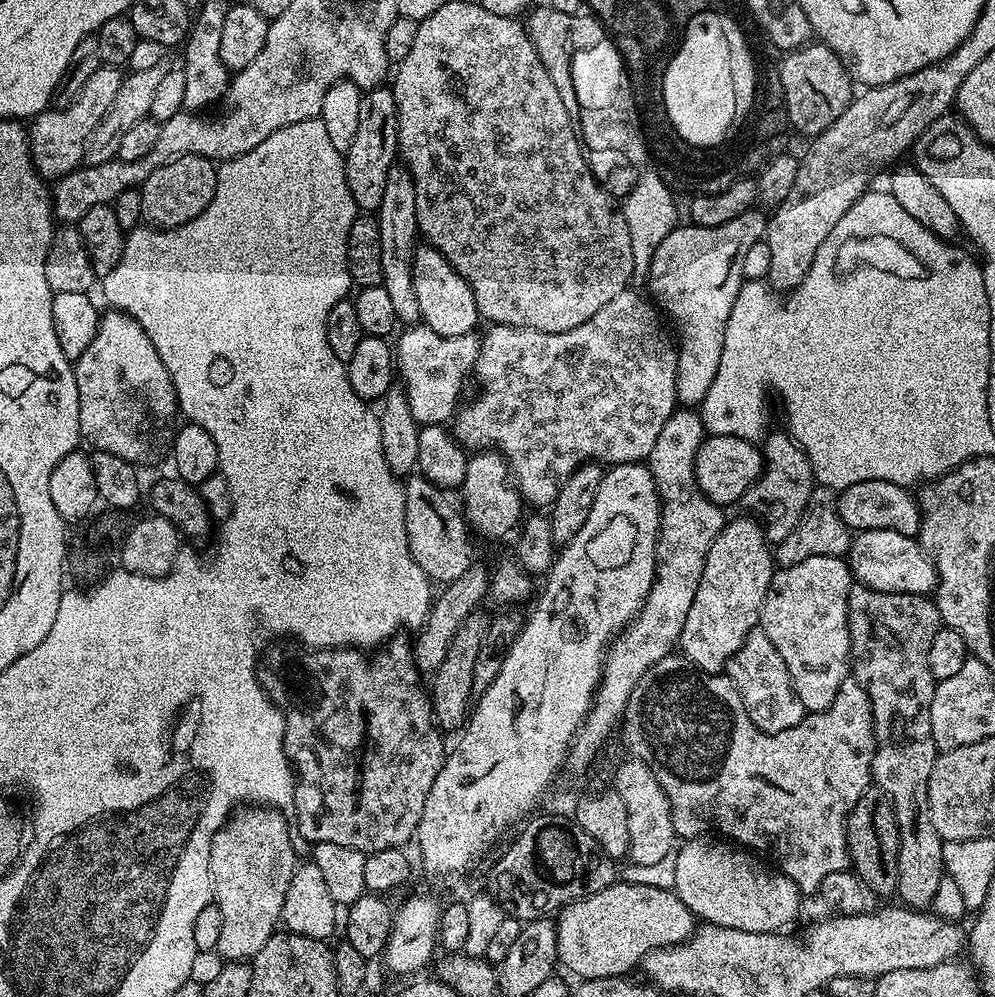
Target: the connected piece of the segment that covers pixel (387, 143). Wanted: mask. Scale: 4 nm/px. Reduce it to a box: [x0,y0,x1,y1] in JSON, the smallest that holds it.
[343,86,398,214]

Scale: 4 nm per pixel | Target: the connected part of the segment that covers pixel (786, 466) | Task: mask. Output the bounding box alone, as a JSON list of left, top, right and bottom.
[738,431,814,542]

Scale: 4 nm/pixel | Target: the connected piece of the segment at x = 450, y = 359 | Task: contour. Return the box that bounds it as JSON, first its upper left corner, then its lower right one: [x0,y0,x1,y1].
[394,322,481,426]

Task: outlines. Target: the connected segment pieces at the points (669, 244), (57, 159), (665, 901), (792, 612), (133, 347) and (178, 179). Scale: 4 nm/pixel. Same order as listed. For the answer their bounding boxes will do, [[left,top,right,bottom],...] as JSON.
[[646,210,766,406],[26,66,123,181],[555,882,694,980],[758,556,853,713],[74,310,178,466],[138,156,217,230]]

